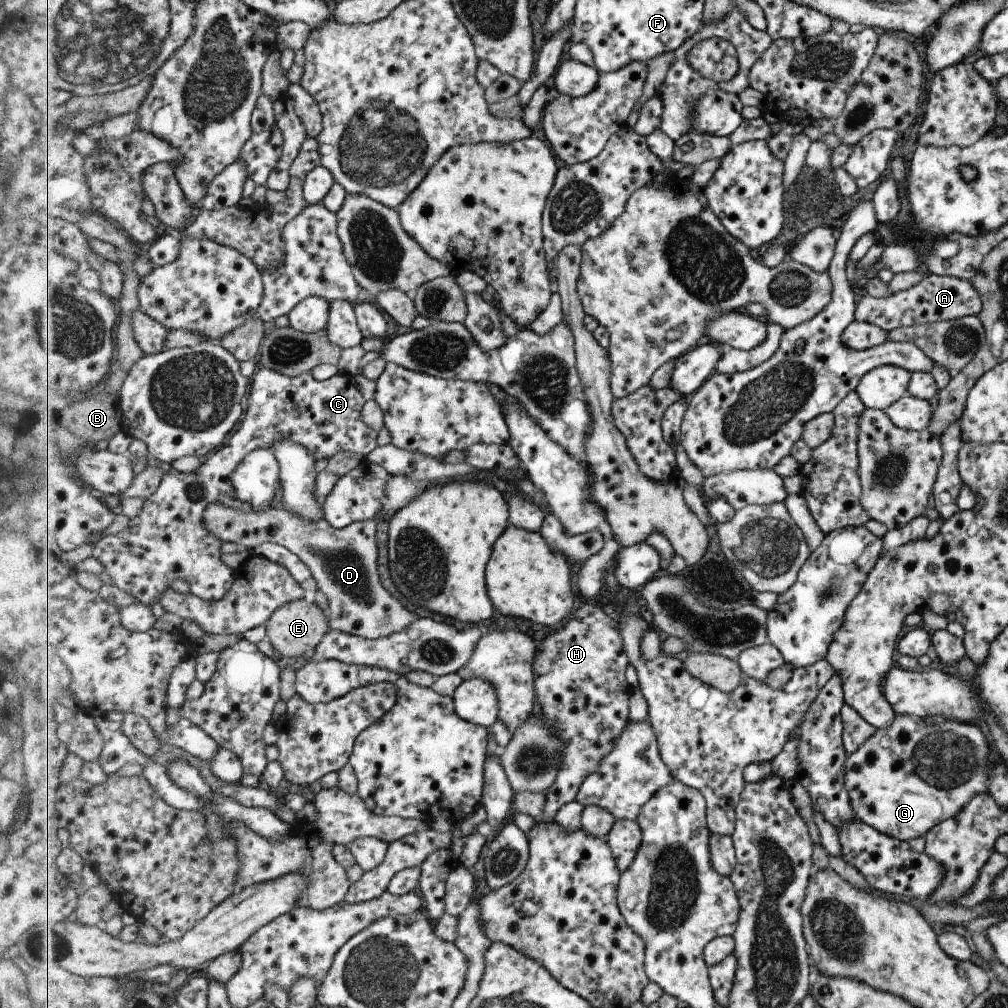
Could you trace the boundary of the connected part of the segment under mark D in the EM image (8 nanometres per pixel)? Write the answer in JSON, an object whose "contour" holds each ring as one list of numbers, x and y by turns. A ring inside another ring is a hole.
{"contour":[[221,503,209,505,204,523,216,537,253,551,265,543,277,543,291,550,312,570,331,612,330,630,340,630,368,639,380,639,408,629,418,618,395,598,377,572,380,545,377,520,359,521,347,528,334,527,326,517,312,521,285,508,268,511,235,510]]}

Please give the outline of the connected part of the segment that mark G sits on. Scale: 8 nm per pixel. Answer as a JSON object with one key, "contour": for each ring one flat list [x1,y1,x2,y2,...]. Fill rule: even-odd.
{"contour":[[895,715,887,726,875,729,859,749,846,754,844,758,844,789,854,818,900,841,923,836,939,821,957,814,973,795,986,792,989,752,983,732,973,722,945,720,933,725,927,720,917,720,909,715]]}

